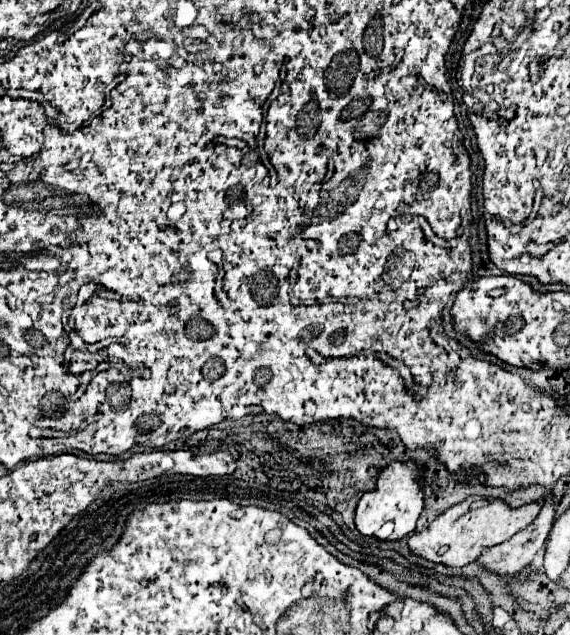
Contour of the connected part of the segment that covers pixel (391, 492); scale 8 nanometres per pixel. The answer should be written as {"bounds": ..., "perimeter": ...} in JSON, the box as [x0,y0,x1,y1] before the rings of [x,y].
{"bounds":[355,462,423,540],"perimeter":[[[391,462],[381,472],[369,470],[377,476],[377,488],[373,492],[367,492],[357,502],[355,512],[355,526],[361,534],[373,536],[387,520],[395,522],[395,532],[389,536],[389,540],[401,540],[407,534],[415,530],[417,518],[423,510],[423,492],[421,492],[421,470],[415,462]]]}

